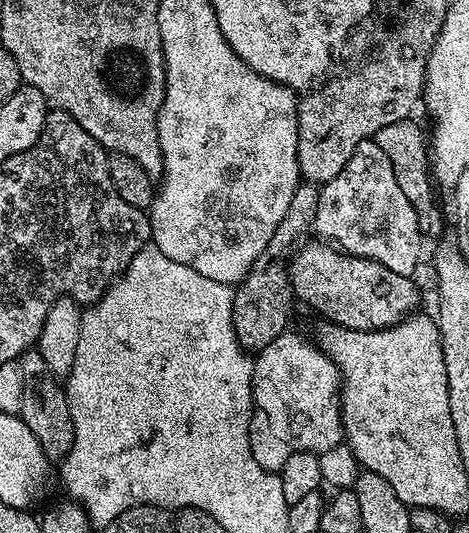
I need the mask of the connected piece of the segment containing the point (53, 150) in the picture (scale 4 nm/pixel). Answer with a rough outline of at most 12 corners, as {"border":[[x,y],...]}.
{"border":[[47,111],[22,164],[46,190],[36,248],[95,304],[151,243],[107,149]]}

